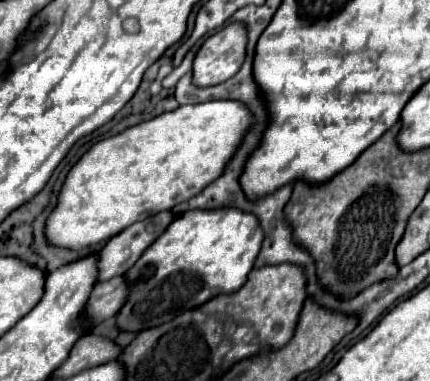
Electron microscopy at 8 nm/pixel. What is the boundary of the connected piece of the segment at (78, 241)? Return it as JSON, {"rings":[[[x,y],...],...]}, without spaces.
{"rings":[[[206,101],[198,105],[182,105],[176,111],[162,113],[150,121],[128,127],[114,137],[94,143],[68,171],[58,193],[58,203],[46,219],[44,235],[48,245],[80,251],[90,245],[108,241],[136,221],[144,221],[160,211],[170,211],[174,205],[188,201],[200,193],[214,177],[222,175],[226,161],[236,151],[242,135],[252,125],[252,115],[238,101]]]}

